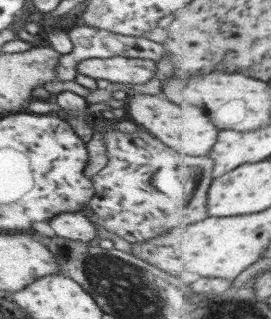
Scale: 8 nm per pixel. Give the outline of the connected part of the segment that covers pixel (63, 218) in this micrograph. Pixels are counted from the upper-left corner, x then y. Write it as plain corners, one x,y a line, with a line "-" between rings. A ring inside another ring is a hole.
60,212
48,220
48,224
61,238
88,242
97,238
95,227
81,212

